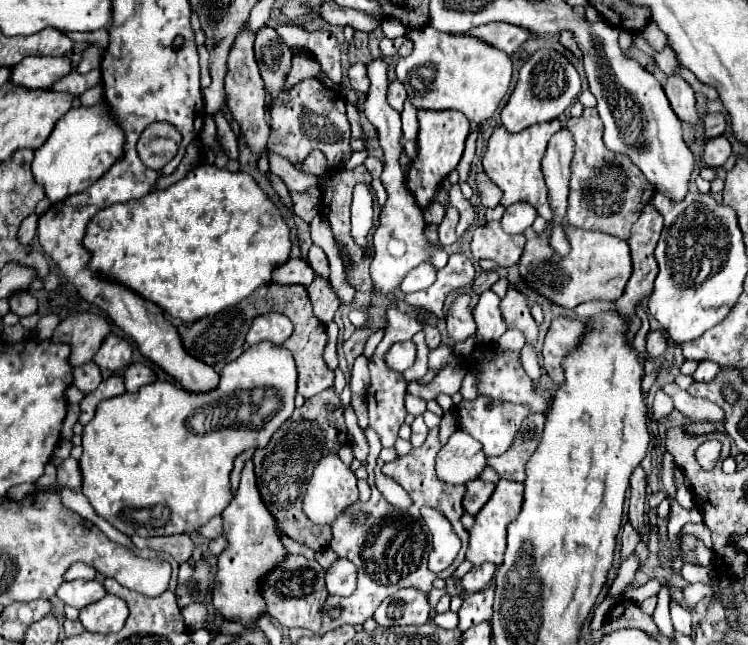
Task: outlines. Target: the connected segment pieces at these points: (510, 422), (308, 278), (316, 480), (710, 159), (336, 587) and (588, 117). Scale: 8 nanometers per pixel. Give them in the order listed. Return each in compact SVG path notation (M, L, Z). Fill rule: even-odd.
M476 397L474 401L462 401L456 407L458 413L458 421L460 421L460 429L468 435L472 435L474 439L478 439L484 447L484 453L488 457L492 455L500 455L504 453L512 441L516 431L520 429L520 423L524 421L524 417L528 417L528 409L520 407L520 405L508 405L508 403L494 403L494 401L486 401L486 397Z
M290 259L284 265L280 265L280 269L276 269L276 273L272 275L274 283L282 283L282 285L304 285L308 287L314 281L314 271L312 267L304 261L304 259Z
M328 455L320 465L316 465L308 493L304 497L304 513L308 513L308 519L316 525L332 525L340 513L344 513L348 507L358 503L358 489L356 489L356 475L350 471L348 465L340 461L338 455Z
M718 135L718 137L708 139L706 149L704 149L704 161L708 167L722 167L730 155L732 155L732 145L728 137Z
M338 559L326 571L326 589L330 595L348 597L356 589L356 567L348 559Z
M584 109L584 113L578 119L568 119L566 129L574 137L566 223L570 227L602 231L620 239L628 239L632 223L640 217L644 205L654 197L656 185L646 181L646 177L630 161L630 157L606 149L602 141L602 121L596 109Z

